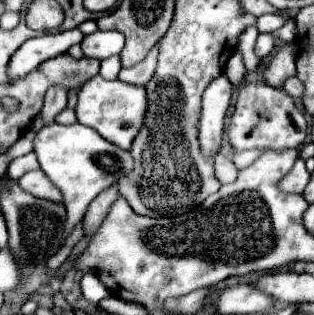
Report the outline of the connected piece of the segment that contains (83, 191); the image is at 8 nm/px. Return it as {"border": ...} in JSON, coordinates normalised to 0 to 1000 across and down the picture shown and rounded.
{"border":[[[258,390],[143,397],[105,441],[105,486],[124,505],[137,549],[162,568],[162,581],[194,606],[201,651],[213,663],[213,727],[207,752],[232,733],[232,721],[264,695],[277,651],[360,575],[373,575],[392,549],[404,556],[424,537],[424,505],[411,479],[341,454],[309,416],[271,403]]]}

